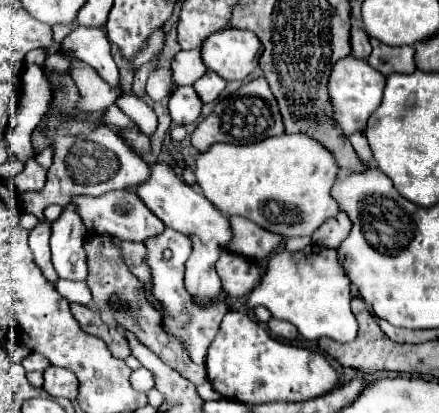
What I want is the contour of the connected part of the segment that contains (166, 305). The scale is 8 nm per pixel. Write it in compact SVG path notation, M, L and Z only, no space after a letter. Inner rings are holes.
M166 228L162 234L158 234L154 238L148 238L144 242L144 246L148 250L146 262L148 262L150 274L152 274L152 296L162 306L162 326L164 326L164 330L170 336L180 340L180 344L188 352L190 360L194 360L194 364L204 364L208 346L212 344L224 314L230 310L228 302L216 298L216 300L200 304L186 292L186 288L184 288L184 262L190 256L190 242L186 240L186 236L182 236L176 230ZM166 248L172 250L170 260L162 260L162 250L166 250Z

